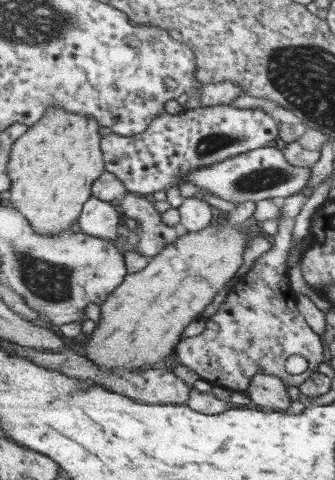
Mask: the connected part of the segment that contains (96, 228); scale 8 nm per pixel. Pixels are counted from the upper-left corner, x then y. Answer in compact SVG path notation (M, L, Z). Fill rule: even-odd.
M93 196L86 202L77 228L89 235L123 246L123 240L118 235L118 228L123 226L123 217L114 208L114 204Z

